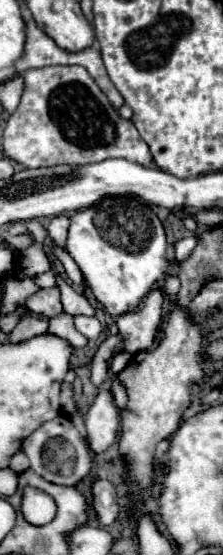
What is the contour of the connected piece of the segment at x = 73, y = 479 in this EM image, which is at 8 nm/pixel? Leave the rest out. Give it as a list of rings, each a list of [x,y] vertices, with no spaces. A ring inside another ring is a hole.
[[[59,415],[47,423],[43,423],[35,433],[31,433],[27,439],[23,439],[23,451],[27,453],[31,461],[31,469],[43,477],[49,483],[63,485],[63,487],[75,487],[91,473],[91,451],[81,437],[81,433],[73,427],[69,417]]]

